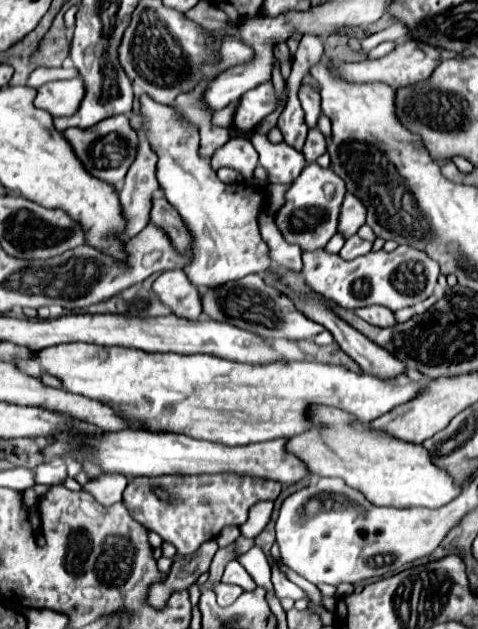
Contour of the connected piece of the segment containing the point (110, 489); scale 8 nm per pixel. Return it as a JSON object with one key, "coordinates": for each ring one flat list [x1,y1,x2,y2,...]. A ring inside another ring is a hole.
{"coordinates":[[117,474,117,476,102,476,99,480,87,482,82,486,82,490,91,492,99,504,111,506,123,500,123,490,126,486,125,476]]}

